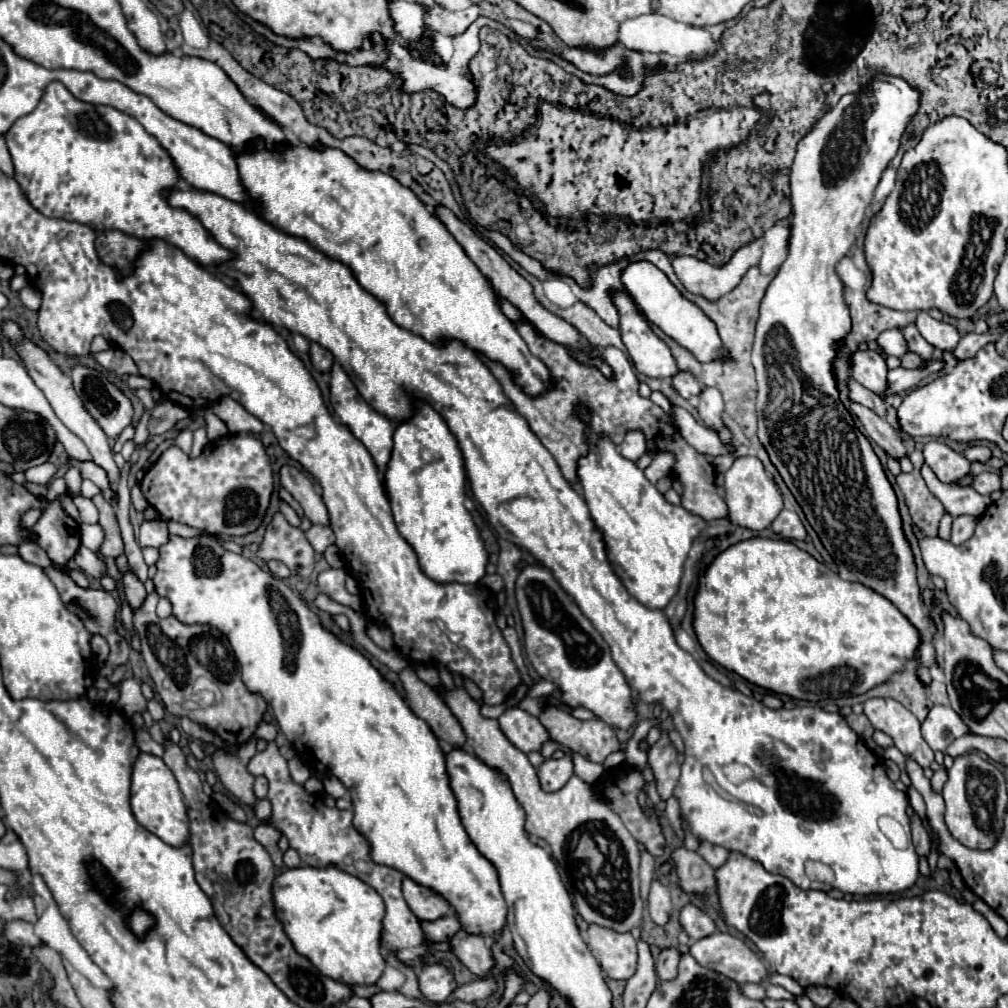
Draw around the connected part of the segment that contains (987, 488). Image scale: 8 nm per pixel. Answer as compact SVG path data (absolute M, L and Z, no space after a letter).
M986 470L986 472L980 472L974 482L972 482L972 488L980 494L992 494L994 490L1000 490L1000 474L992 472L992 470Z

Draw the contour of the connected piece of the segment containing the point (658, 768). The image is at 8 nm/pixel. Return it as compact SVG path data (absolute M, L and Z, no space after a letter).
M662 734L662 738L648 748L648 764L652 768L658 794L662 800L668 800L674 792L674 786L680 776L680 764L678 764L678 752L668 742L668 736Z

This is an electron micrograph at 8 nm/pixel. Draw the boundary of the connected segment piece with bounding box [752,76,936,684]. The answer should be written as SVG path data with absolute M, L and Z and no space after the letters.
M876 76L858 94L844 96L838 106L826 112L824 118L820 118L816 126L798 142L790 174L792 236L788 258L770 282L762 300L752 348L752 366L758 382L758 440L766 448L770 462L778 468L782 480L802 506L810 526L816 530L834 562L840 568L850 570L860 584L886 596L920 632L916 676L922 684L930 684L930 670L936 664L936 624L930 618L930 610L922 602L914 554L902 530L898 498L868 438L856 428L854 416L840 402L834 376L838 348L844 344L846 334L850 334L850 308L844 302L844 284L836 272L836 264L850 254L850 248L856 242L856 228L864 220L864 212L870 206L882 172L900 146L900 136L918 110L918 96L918 90L902 78L890 76L888 80Z

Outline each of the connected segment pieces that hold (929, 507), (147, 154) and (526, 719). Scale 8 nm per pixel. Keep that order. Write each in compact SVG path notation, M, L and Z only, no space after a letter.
M916 449L908 457L920 458L914 459L914 472L898 474L896 482L906 496L906 504L908 504L908 510L912 514L916 528L922 530L922 534L934 538L934 536L938 536L938 524L946 510L944 510L942 502L928 490L922 474L920 474L920 469L925 462L922 451Z
M50 82L42 94L40 104L28 116L18 118L4 134L4 140L14 162L14 180L20 184L22 192L38 212L50 218L88 224L96 232L120 230L140 240L162 238L204 266L216 266L218 262L232 258L232 254L220 246L208 230L204 230L198 218L186 210L168 206L166 192L168 188L176 186L178 172L160 142L150 136L132 116L112 106L94 106L76 100L64 88L64 84Z
M520 708L506 710L498 722L506 738L510 738L510 742L514 742L514 746L518 746L524 754L540 750L542 744L550 740L550 734L546 734L546 728L538 722L538 718Z

